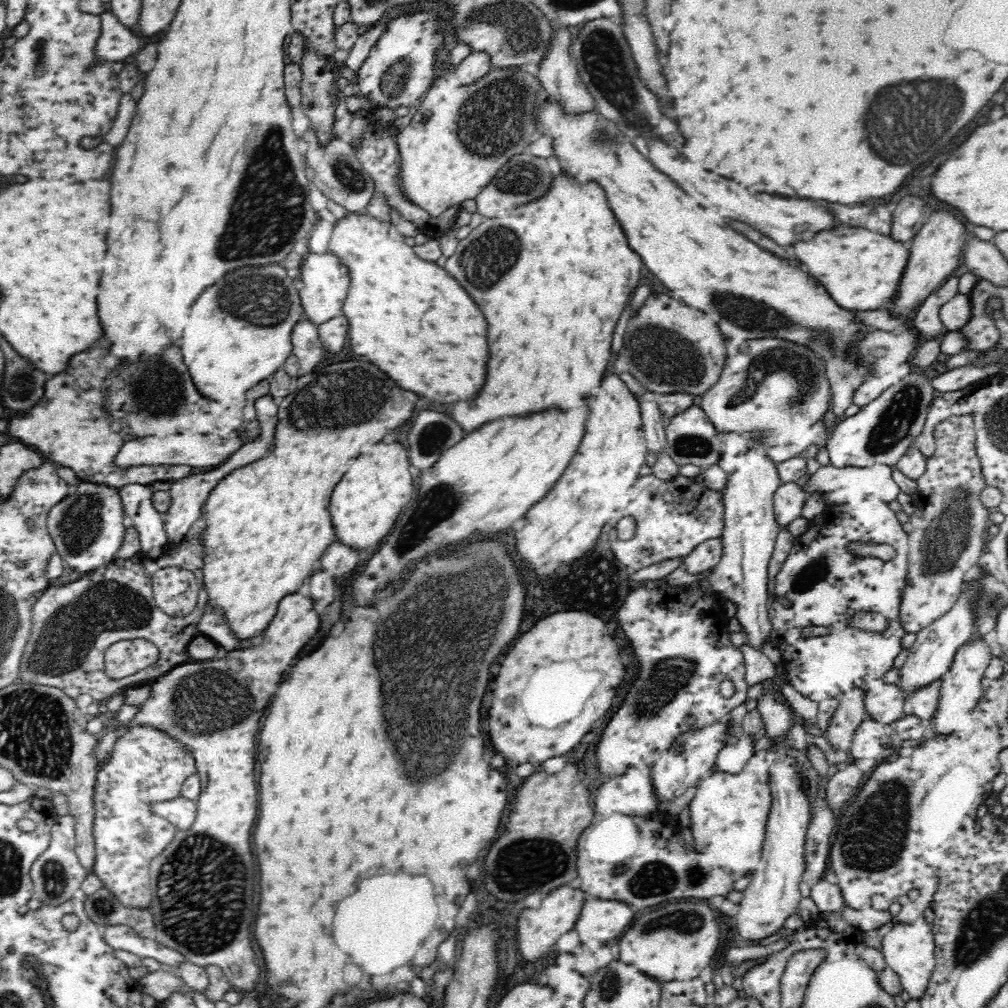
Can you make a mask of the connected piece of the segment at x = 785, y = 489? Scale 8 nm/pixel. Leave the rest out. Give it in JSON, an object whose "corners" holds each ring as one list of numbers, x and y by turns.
{"corners":[[788,482,781,484,775,492,773,507,775,517,782,528,788,526,792,520,801,517,802,506,806,502,808,495,801,489,801,483]]}

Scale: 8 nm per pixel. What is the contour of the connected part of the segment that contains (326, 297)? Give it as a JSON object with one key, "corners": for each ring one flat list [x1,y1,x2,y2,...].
{"corners":[[330,249,320,254,310,252,301,261,297,273,304,284,304,288,300,289,300,297,310,322,319,325,343,314,342,307,349,296,351,275,350,268,342,257]]}

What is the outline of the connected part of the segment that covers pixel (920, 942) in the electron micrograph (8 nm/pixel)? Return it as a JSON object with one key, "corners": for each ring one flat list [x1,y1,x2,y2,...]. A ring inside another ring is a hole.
{"corners":[[923,915,912,922,900,922,882,939,882,952,886,964,898,974,903,990,910,998,919,999,924,996,931,974,935,967,935,938,932,924,928,924]]}

